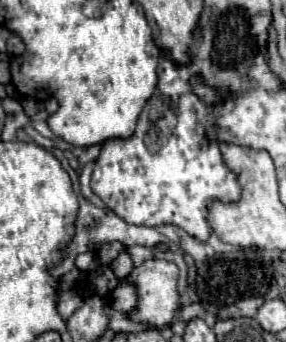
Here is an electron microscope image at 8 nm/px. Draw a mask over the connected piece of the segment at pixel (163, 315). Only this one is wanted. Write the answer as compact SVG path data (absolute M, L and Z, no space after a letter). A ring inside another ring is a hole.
M148 260L126 278L138 288L138 306L130 312L134 322L164 326L178 310L178 268L166 260Z

